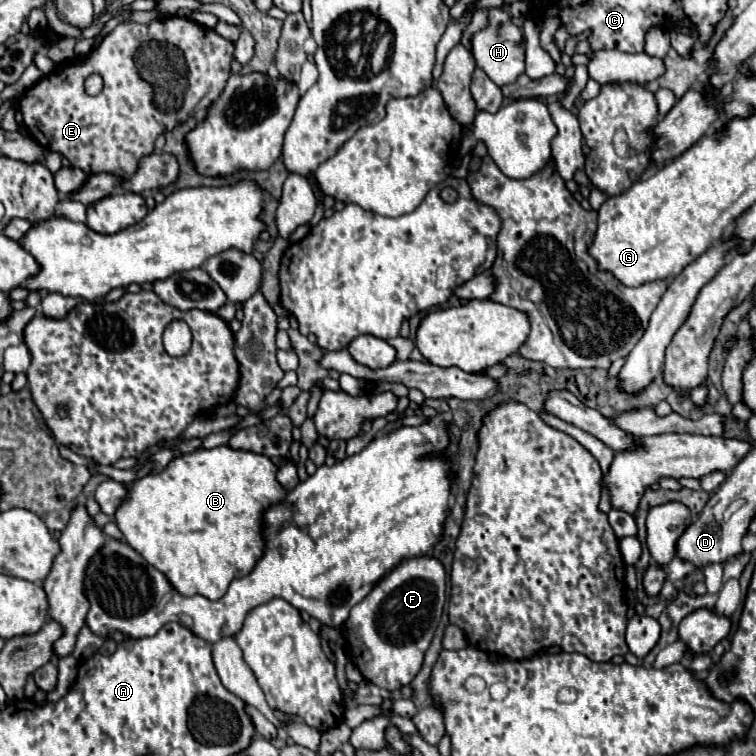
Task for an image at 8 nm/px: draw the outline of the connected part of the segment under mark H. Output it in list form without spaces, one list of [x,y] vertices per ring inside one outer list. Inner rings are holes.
[[[490,8],[488,10],[488,26],[478,30],[472,36],[472,54],[476,60],[476,66],[480,66],[490,80],[494,80],[498,86],[506,86],[518,80],[520,74],[524,74],[524,32],[520,26],[512,22],[512,16],[506,10]]]

